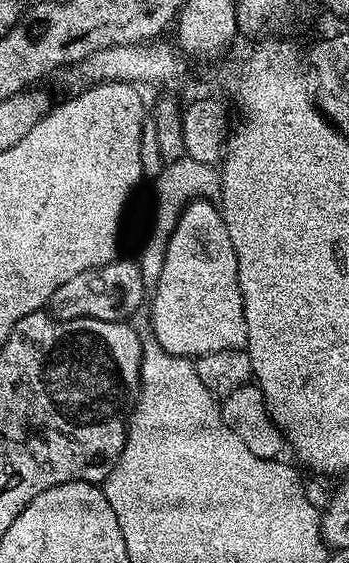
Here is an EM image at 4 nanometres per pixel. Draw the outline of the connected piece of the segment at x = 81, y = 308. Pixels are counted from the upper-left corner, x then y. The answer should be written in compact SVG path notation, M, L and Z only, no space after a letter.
M123 256L104 266L81 272L81 276L73 276L73 280L65 280L65 284L61 284L57 292L53 292L49 303L49 313L51 317L59 318L62 322L74 318L127 322L130 314L142 302L144 305L143 286L145 286L145 280L141 276L138 261L131 259L130 262L126 256Z

